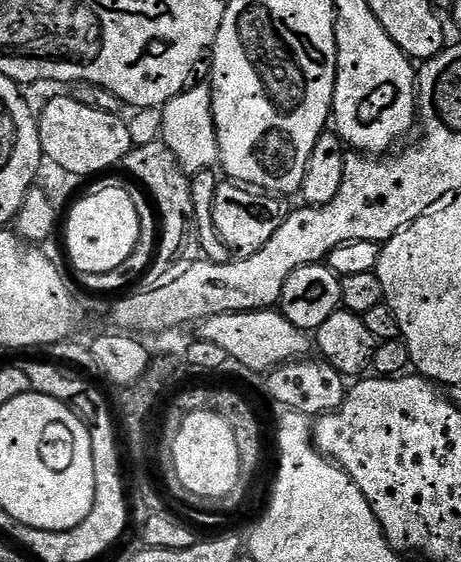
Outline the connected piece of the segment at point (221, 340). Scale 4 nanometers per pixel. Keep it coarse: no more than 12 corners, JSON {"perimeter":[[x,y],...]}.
{"perimeter":[[275,309],[219,314],[199,341],[271,372],[305,357],[310,338]]}

